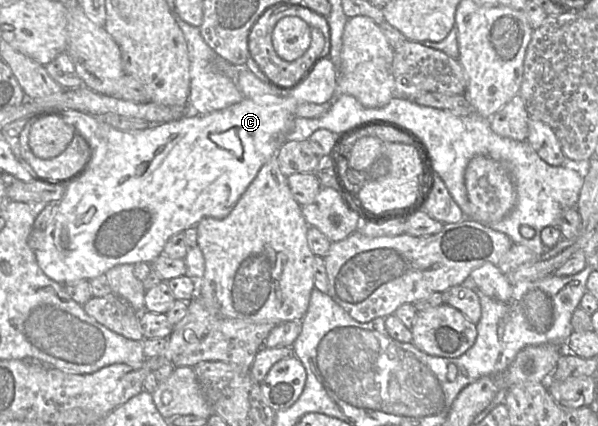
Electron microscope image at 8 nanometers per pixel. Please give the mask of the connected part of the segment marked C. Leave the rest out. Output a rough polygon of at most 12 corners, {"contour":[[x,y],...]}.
{"contour":[[326,57],[282,96],[90,142],[34,250],[65,285],[151,264],[226,217],[335,95]]}

